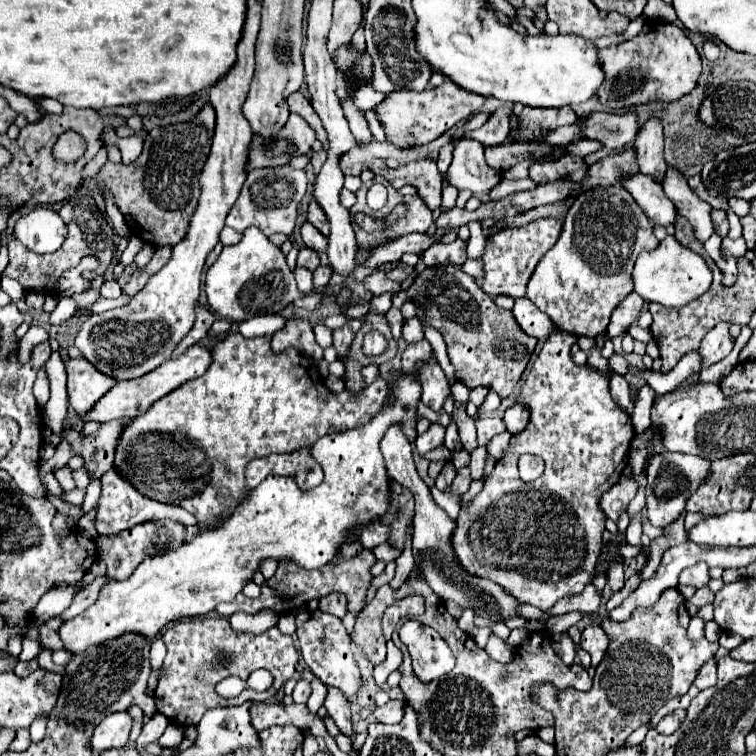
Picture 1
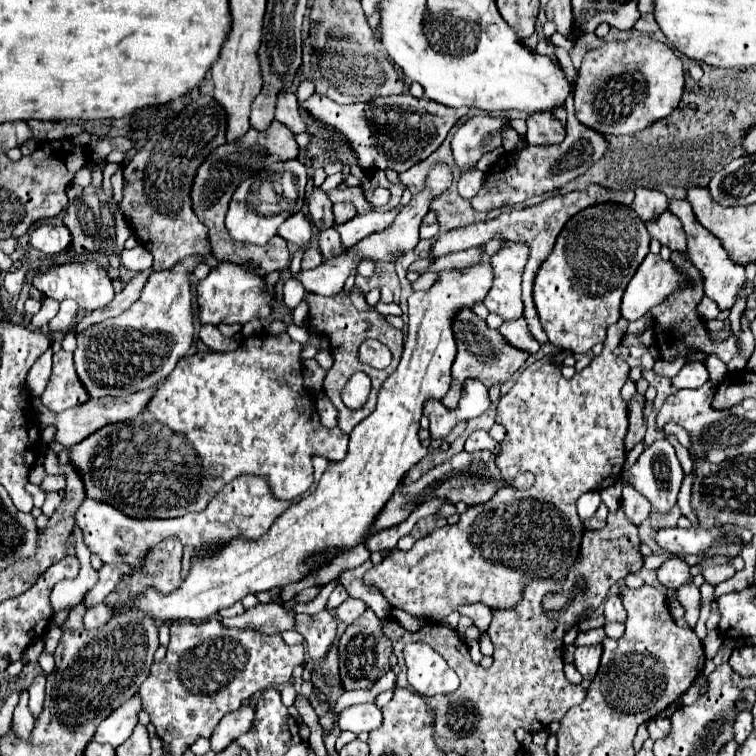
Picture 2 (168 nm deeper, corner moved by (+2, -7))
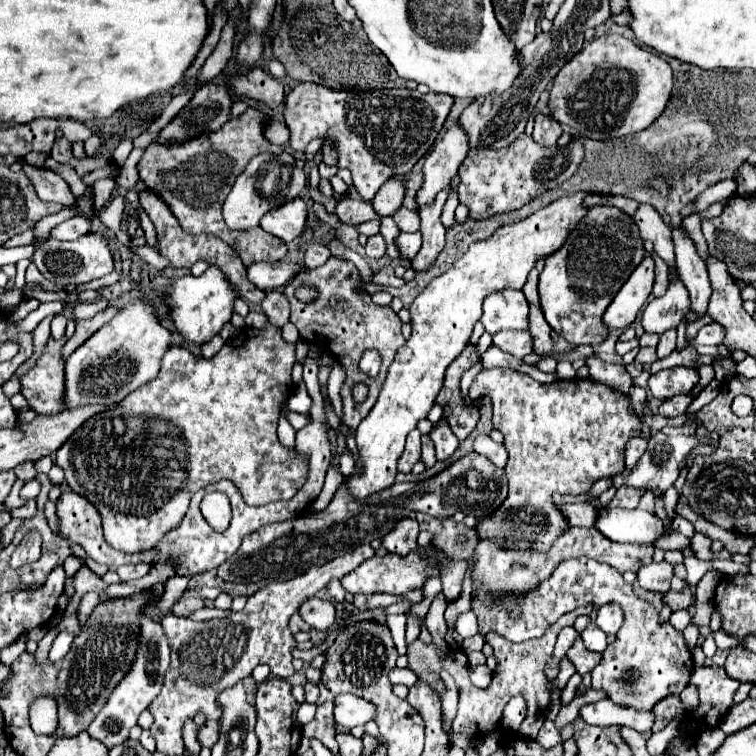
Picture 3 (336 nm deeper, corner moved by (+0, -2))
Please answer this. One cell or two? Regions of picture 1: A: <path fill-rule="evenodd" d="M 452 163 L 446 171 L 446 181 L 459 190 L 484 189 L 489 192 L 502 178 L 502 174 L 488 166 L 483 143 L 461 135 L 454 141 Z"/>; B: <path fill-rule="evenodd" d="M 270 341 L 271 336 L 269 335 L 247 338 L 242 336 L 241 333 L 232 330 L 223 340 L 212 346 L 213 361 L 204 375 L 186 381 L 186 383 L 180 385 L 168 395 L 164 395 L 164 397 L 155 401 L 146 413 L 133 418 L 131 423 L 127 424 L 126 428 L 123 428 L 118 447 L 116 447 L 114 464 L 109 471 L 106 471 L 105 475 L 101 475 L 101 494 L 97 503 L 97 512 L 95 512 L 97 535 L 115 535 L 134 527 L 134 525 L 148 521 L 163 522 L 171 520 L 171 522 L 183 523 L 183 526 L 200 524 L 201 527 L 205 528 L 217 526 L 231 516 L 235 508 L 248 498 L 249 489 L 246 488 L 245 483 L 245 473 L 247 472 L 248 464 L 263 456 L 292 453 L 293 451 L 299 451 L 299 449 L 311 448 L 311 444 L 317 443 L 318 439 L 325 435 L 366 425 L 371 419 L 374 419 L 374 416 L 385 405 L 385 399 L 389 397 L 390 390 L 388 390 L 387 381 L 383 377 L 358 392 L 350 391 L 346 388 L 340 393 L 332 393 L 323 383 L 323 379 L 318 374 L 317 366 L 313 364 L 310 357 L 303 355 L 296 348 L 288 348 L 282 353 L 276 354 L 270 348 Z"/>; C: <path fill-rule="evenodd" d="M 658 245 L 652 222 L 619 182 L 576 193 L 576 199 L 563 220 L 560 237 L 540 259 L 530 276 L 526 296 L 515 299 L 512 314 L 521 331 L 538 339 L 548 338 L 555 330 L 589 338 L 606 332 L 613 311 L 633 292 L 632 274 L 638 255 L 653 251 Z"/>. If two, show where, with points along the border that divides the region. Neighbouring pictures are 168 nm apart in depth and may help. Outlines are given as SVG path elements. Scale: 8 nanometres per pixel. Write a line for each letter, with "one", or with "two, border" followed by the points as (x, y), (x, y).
A: one
B: two, border (113, 466), (144, 495), (161, 502), (183, 507), (199, 523)
C: two, border (524, 296), (541, 310), (557, 329)

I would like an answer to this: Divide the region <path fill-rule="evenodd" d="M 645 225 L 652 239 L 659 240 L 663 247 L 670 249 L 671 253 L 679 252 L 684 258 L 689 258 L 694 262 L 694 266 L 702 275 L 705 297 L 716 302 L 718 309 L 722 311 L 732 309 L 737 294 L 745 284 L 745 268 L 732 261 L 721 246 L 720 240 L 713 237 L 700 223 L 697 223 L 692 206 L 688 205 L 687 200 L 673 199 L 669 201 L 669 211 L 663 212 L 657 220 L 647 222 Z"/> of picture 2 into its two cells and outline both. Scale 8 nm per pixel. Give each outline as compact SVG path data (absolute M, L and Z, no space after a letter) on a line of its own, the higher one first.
M673 199L669 201L669 212L677 216L684 233L686 233L689 260L694 262L694 266L702 275L704 296L716 302L718 309L722 311L731 310L736 302L737 294L745 284L745 268L732 261L726 250L721 246L720 240L713 237L700 223L697 223L692 206L688 205L687 200Z
M663 212L657 220L647 222L645 225L652 239L659 240L671 253L679 252L684 258L689 258L686 233L680 220L672 212Z

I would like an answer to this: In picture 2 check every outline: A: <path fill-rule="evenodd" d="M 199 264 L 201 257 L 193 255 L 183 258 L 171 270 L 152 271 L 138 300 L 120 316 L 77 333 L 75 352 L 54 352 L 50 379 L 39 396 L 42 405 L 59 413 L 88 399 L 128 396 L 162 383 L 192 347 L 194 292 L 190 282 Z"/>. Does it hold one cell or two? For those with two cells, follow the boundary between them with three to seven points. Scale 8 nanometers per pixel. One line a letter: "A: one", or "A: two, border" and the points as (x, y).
A: two, border (73, 352), (72, 360), (75, 373), (90, 398)

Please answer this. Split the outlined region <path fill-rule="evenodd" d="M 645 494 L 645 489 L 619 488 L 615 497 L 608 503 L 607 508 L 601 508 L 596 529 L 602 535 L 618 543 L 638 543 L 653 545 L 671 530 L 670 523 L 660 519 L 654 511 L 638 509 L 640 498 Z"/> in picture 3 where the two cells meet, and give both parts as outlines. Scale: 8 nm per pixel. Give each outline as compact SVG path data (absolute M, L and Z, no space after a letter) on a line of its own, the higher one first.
M619 488L615 497L608 503L607 509L635 509L639 505L640 498L645 494L645 489Z
M601 508L596 529L618 543L653 545L671 530L670 523L660 519L654 511L638 509Z

